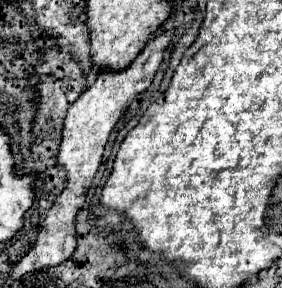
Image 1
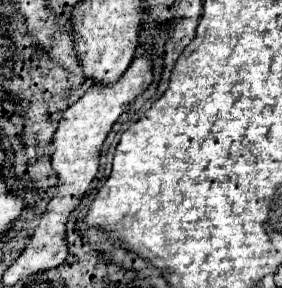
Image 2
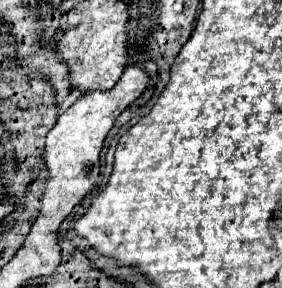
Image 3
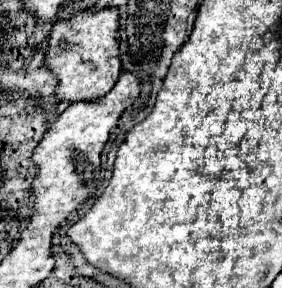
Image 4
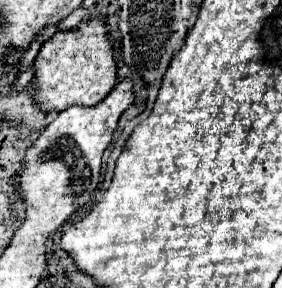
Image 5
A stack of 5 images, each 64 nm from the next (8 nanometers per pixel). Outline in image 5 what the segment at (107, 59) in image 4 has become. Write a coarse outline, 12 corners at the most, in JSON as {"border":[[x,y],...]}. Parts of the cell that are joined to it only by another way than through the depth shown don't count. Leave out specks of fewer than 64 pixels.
{"border":[[104,20],[46,40],[28,96],[42,112],[116,86]]}

